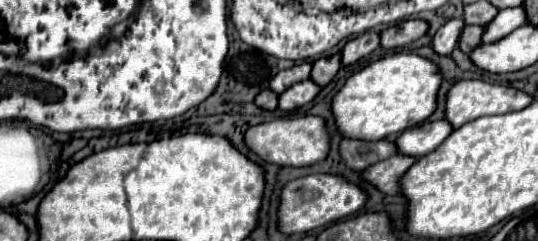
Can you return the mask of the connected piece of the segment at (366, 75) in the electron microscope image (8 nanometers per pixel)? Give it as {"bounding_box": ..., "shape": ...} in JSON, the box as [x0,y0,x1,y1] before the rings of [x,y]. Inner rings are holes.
{"bounding_box":[332,52,442,142],"shape":[[[398,52],[398,54],[390,54],[386,58],[380,58],[372,64],[368,64],[366,68],[362,68],[360,72],[352,74],[346,80],[346,84],[338,90],[338,94],[334,96],[332,114],[334,114],[336,128],[342,134],[342,138],[368,140],[368,142],[400,134],[406,128],[412,128],[412,126],[424,122],[436,110],[436,94],[438,94],[440,82],[442,82],[442,76],[440,76],[438,66],[416,54]]]}

